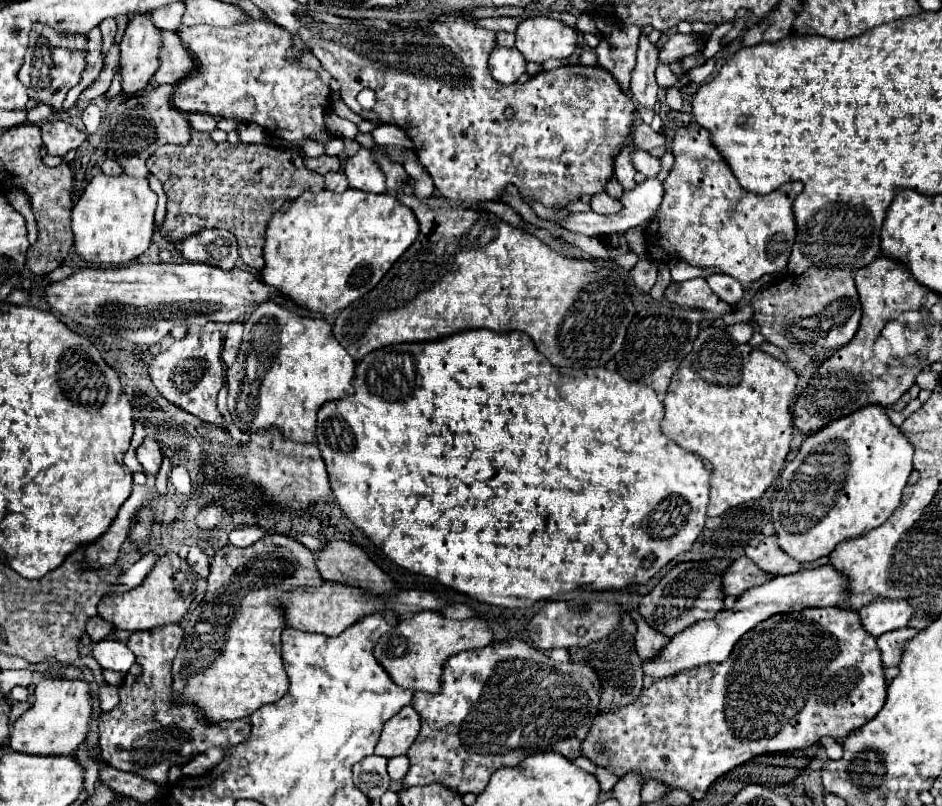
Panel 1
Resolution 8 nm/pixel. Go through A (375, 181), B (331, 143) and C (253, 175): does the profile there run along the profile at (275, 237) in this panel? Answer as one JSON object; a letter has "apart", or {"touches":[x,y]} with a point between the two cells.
{"A":{"touches":[366,190]},"B":"apart","C":{"touches":[275,214]}}

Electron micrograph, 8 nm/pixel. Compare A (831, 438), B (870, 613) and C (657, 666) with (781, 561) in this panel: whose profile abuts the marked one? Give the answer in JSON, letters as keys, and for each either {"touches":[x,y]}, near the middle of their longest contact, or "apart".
{"A":{"touches":[785,551]},"B":"apart","C":{"touches":[787,573]}}

